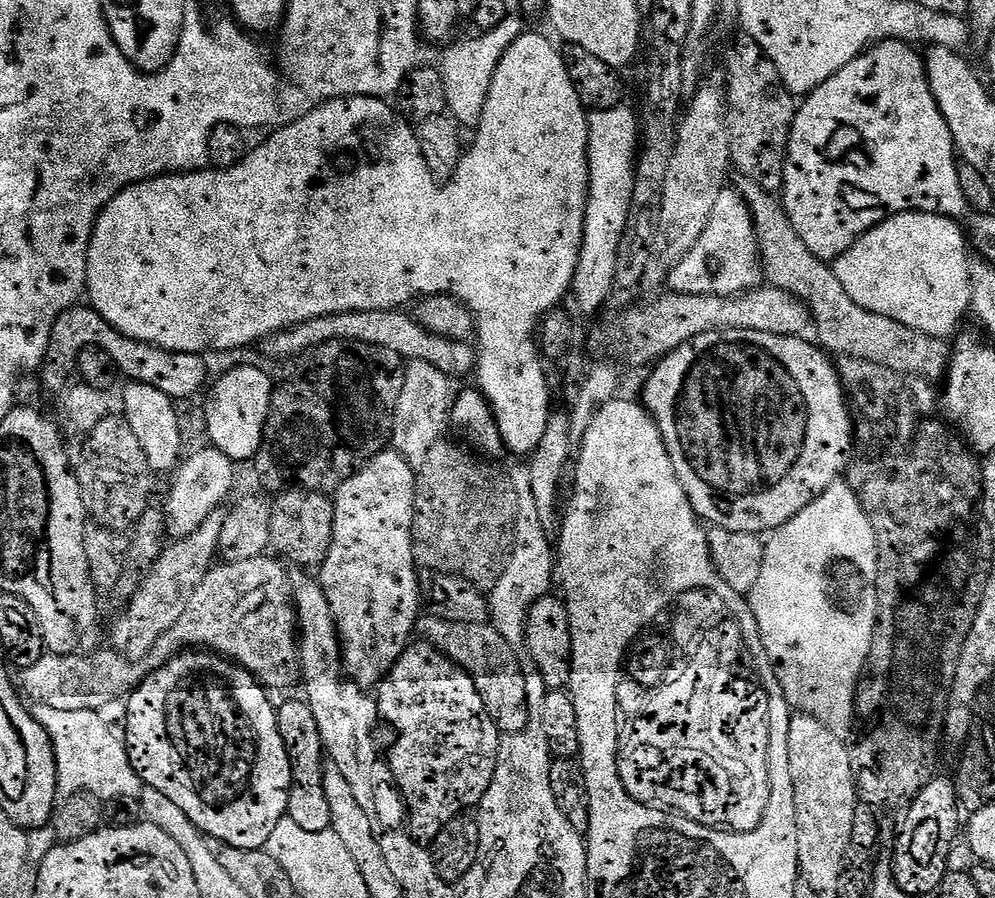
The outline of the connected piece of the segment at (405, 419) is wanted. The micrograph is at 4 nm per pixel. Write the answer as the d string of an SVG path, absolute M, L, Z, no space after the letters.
M413 360L407 367L403 369L404 385L398 398L391 443L395 451L401 452L408 463L418 470L426 462L433 445L445 439L444 431L449 431L454 391L448 385L451 384L450 377L430 366L430 362Z

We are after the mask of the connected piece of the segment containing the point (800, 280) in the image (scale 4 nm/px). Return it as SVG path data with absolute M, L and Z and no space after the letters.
M747 178L741 179L738 187L752 211L752 221L756 223L763 279L771 287L786 290L804 301L814 332L816 328L820 335L819 343L829 353L837 357L866 358L866 362L878 362L878 366L886 366L908 378L940 382L947 377L952 348L945 337L924 334L922 330L894 322L894 318L886 318L858 306L858 302L846 294L846 286L838 282L835 267L829 261L818 258L810 246L802 242L783 203L773 193Z

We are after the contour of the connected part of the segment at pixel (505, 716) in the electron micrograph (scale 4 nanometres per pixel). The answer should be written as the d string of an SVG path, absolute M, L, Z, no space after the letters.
M436 614L431 615L421 615L418 621L419 635L424 635L421 637L439 648L449 660L471 672L473 680L480 685L488 713L500 727L501 733L521 732L529 727L530 707L524 703L522 695L522 673L519 672L520 660L516 657L517 649L509 644L507 638L492 627L491 623L467 624L445 620Z

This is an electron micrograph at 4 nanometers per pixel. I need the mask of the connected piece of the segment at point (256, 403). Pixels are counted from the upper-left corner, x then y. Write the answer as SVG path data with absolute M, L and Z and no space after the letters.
M259 366L252 368L232 368L216 385L211 385L208 396L208 436L211 447L222 450L234 462L240 460L255 461L258 450L264 441L264 431L268 425L268 417L272 415L272 380L263 373Z

